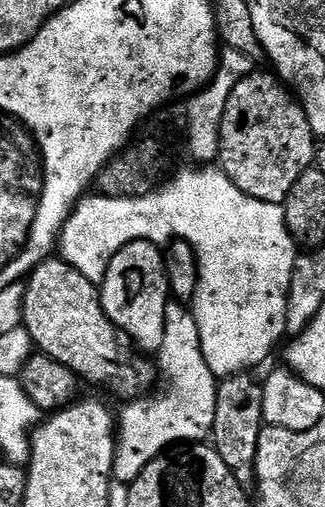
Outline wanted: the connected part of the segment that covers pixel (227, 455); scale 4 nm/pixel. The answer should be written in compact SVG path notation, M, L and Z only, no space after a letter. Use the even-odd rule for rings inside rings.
M251 374L228 376L219 384L217 410L215 411L215 421L210 435L217 454L221 454L221 462L225 462L225 466L229 466L229 470L237 478L237 482L244 486L250 485L255 480L257 442L261 438L261 430L265 426L263 418L263 386L258 379L255 381L253 377L254 375Z

